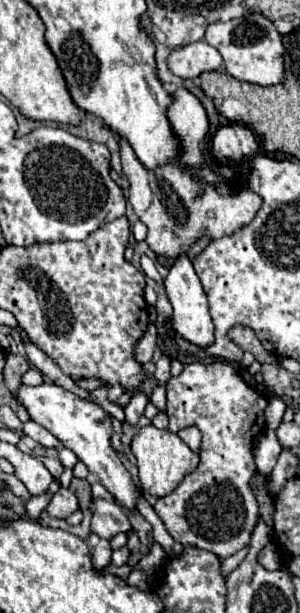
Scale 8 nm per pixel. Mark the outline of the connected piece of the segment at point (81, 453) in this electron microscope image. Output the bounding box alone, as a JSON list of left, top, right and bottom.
[19,382,137,508]

